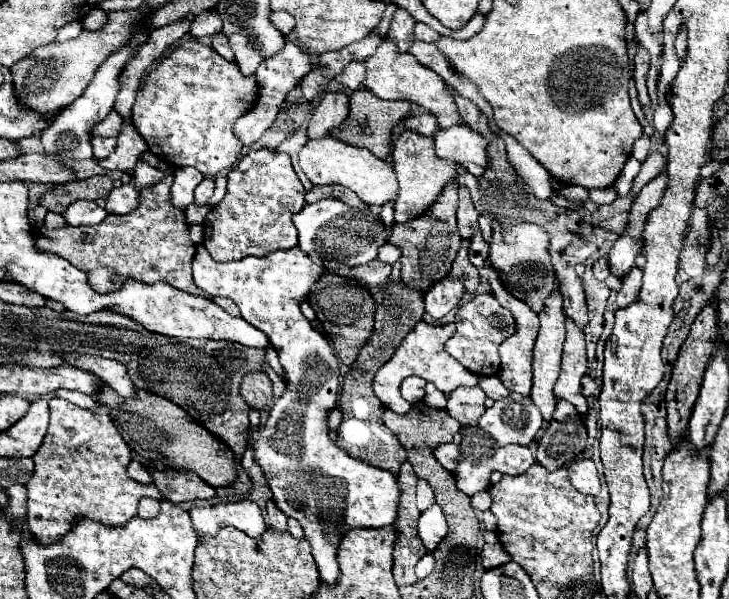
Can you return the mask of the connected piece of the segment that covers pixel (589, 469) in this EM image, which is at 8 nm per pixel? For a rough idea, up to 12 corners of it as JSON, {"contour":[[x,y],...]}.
{"contour":[[593,460],[571,462],[569,480],[581,494],[599,494]]}

